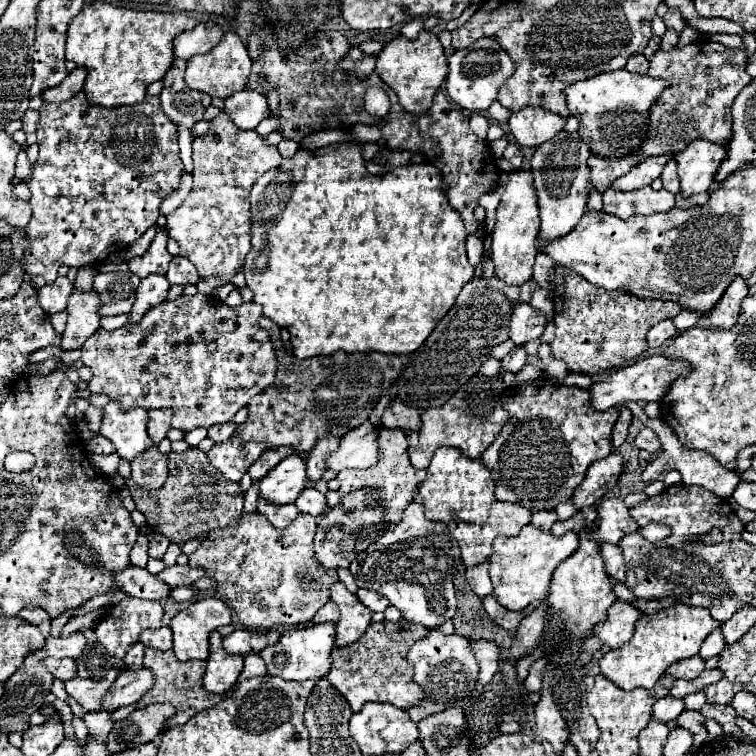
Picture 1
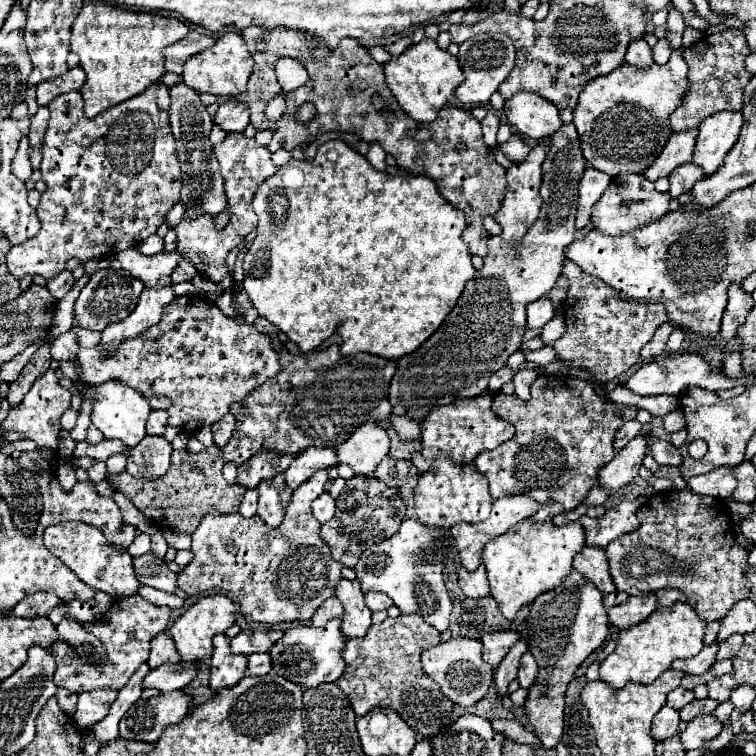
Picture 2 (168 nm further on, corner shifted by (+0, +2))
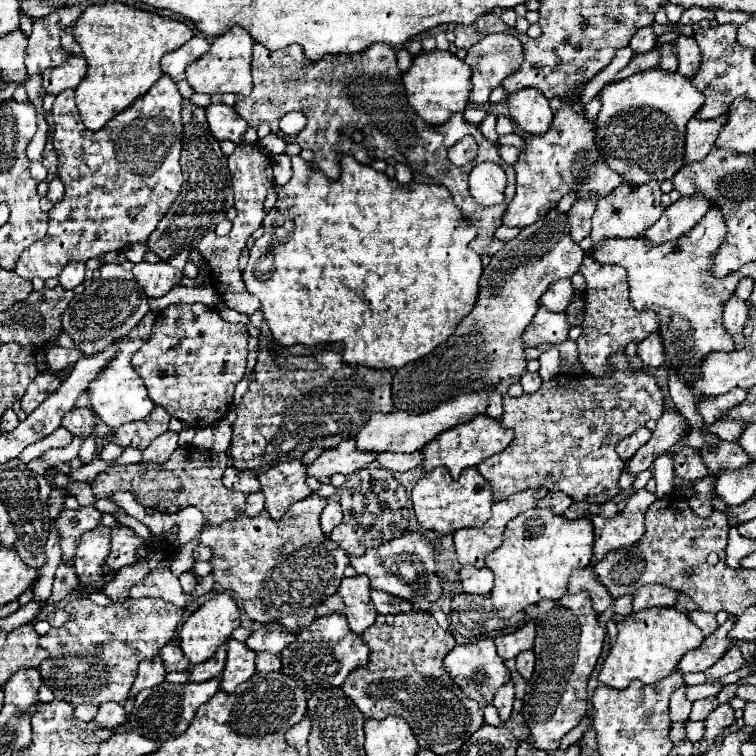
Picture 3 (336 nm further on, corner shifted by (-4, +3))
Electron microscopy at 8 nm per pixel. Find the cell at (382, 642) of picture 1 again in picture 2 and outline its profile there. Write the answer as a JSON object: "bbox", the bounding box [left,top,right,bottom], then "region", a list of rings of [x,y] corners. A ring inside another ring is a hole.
{"bbox":[337,614,455,740],"region":[[[399,614],[395,620],[387,618],[381,624],[371,624],[371,628],[363,638],[347,640],[343,652],[347,668],[343,676],[337,680],[337,684],[349,696],[355,714],[365,716],[373,708],[393,708],[407,722],[407,726],[411,726],[417,732],[419,738],[431,740],[435,738],[435,734],[443,734],[443,726],[451,726],[451,722],[455,722],[455,704],[445,694],[441,694],[439,686],[431,678],[427,678],[421,666],[421,652],[431,646],[437,646],[441,642],[439,636],[441,634],[431,624],[427,624],[421,616]]]}

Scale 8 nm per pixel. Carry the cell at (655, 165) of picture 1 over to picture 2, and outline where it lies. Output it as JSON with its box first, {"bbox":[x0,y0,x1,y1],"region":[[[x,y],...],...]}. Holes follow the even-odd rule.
{"bbox":[643,128,699,182],"region":[[[691,128],[685,132],[673,132],[667,146],[661,152],[661,156],[653,162],[653,166],[649,166],[643,172],[643,176],[647,176],[651,182],[655,182],[661,176],[669,176],[677,166],[689,164],[693,158],[697,134],[699,134],[697,128]]]}

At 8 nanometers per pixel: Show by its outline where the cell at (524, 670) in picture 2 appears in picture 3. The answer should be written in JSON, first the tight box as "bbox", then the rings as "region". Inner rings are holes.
{"bbox":[517,651,535,681],"region":[[[523,651],[523,653],[517,657],[517,671],[519,671],[519,675],[521,675],[525,681],[531,679],[533,667],[535,667],[535,655],[533,655],[533,651]]]}

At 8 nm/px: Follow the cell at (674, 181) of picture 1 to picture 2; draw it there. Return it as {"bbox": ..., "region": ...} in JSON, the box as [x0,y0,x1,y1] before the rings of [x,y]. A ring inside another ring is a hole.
{"bbox":[669,164,705,198],"region":[[[683,164],[683,166],[675,168],[669,176],[671,198],[679,198],[681,194],[689,192],[689,188],[693,188],[693,184],[703,178],[705,178],[703,170],[699,170],[699,166],[695,166],[695,164]]]}

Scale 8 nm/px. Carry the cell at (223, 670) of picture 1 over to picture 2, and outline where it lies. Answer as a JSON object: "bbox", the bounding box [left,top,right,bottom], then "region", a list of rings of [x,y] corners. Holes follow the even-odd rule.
{"bbox":[211,634,247,690],"region":[[[219,634],[213,638],[213,656],[211,656],[211,690],[231,688],[235,686],[247,670],[247,656],[245,654],[233,654],[229,648],[229,638],[225,634]]]}

